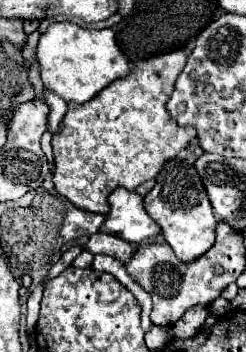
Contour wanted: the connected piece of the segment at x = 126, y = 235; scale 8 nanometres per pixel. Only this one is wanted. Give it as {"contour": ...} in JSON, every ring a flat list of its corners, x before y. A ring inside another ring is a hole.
{"contour":[[124,187,110,193,110,213,100,231,122,237,130,243,142,243,162,233,158,223,154,223,146,213,144,199,136,191]]}

